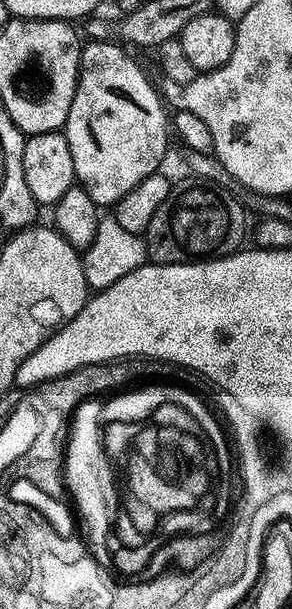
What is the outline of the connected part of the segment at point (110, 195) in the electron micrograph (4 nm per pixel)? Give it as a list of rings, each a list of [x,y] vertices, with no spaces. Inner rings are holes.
[[[88,41],[80,51],[80,78],[76,84],[74,103],[70,103],[70,115],[63,127],[64,138],[70,143],[70,155],[74,158],[74,171],[79,188],[94,199],[97,207],[115,206],[142,179],[161,168],[164,152],[168,149],[170,117],[164,114],[165,102],[155,84],[148,82],[140,65],[128,53],[123,44],[112,41]]]

